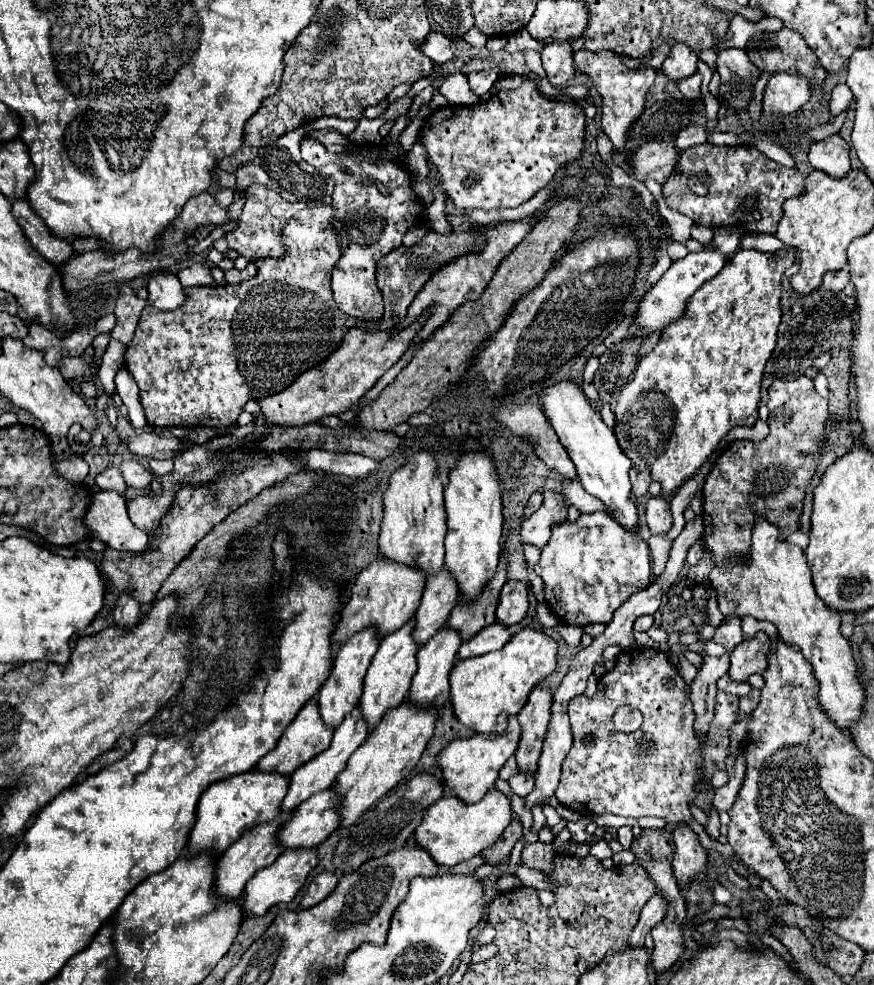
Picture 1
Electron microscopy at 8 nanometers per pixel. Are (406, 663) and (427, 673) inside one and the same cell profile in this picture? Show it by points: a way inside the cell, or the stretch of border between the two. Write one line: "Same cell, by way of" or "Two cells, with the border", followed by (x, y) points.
Two cells, with the border (408, 697), (412, 678), (414, 677), (414, 674), (417, 670), (417, 653), (419, 652), (419, 647)

